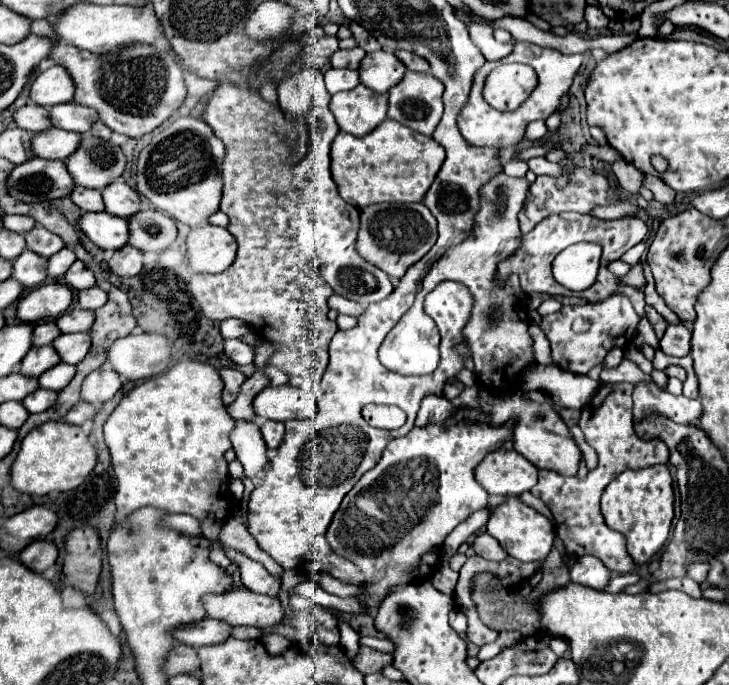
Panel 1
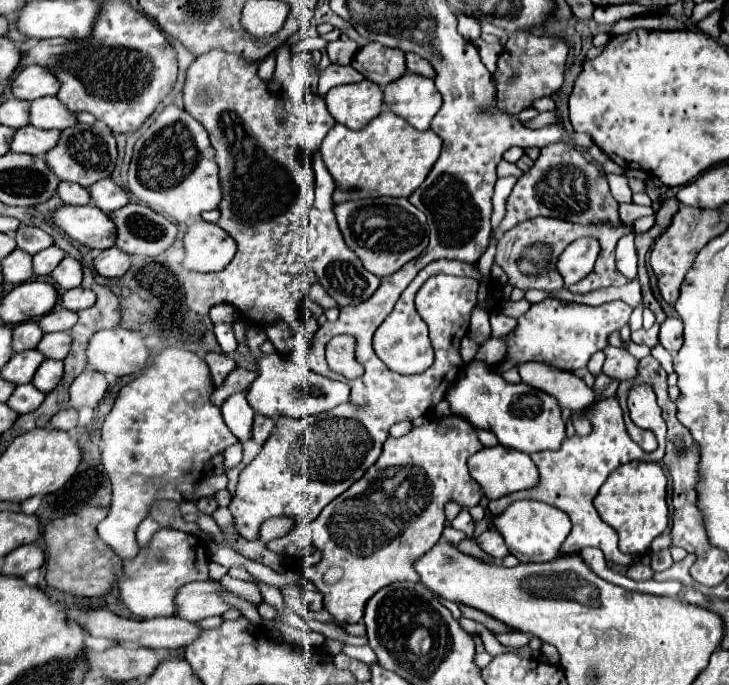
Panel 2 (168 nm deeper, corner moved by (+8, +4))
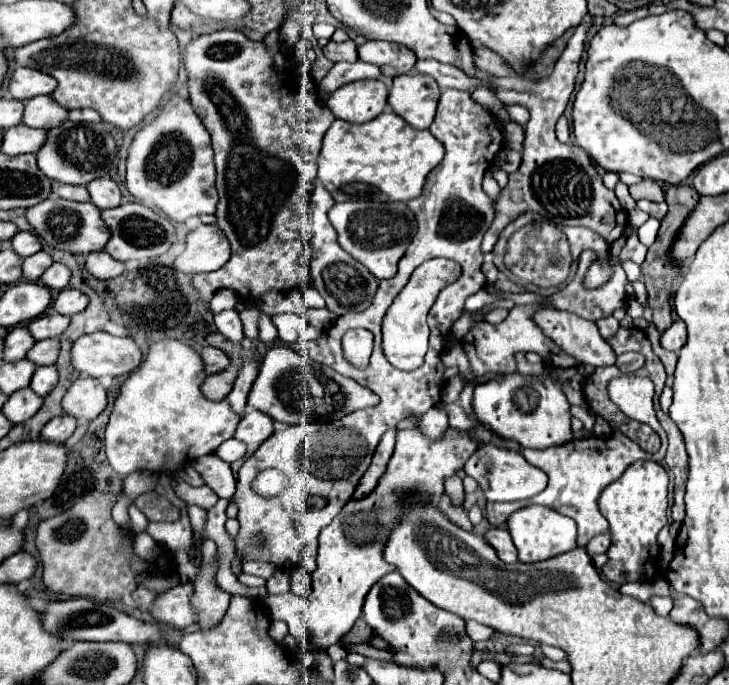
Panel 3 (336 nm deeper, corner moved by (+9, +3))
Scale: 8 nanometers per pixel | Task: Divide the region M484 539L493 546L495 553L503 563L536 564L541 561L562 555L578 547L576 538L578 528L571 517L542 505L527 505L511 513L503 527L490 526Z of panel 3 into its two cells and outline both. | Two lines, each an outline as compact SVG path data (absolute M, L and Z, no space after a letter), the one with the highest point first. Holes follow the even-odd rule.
M527 505L518 511L511 513L504 527L511 534L512 541L517 549L520 563L536 564L541 561L562 555L578 547L576 538L578 528L571 517L542 505Z
M490 526L484 534L484 539L493 546L495 553L503 563L516 563L518 560L517 549L512 541L511 534L506 527Z

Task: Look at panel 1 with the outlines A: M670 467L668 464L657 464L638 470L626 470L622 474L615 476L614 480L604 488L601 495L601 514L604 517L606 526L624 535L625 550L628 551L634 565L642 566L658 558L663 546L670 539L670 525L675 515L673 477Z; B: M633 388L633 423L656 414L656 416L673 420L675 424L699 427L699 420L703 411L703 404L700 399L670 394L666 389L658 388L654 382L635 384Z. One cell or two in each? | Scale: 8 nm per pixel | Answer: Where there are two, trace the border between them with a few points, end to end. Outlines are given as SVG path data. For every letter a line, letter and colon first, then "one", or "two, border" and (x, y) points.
A: one
B: one

